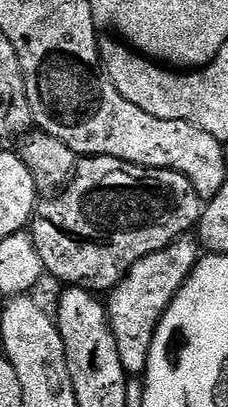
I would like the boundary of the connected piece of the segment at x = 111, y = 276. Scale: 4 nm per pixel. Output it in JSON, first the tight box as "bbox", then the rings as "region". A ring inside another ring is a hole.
{"bbox":[31,157,203,295],"region":[[[81,157],[77,162],[77,169],[73,172],[73,177],[69,180],[69,184],[56,195],[46,197],[49,198],[46,201],[44,198],[38,204],[37,208],[33,210],[33,219],[31,222],[31,234],[33,236],[35,251],[39,253],[39,257],[42,259],[44,272],[49,277],[51,275],[58,277],[61,281],[65,281],[61,283],[64,283],[66,286],[88,289],[94,295],[108,294],[125,278],[129,268],[135,263],[139,263],[139,259],[143,259],[155,251],[163,251],[163,247],[167,247],[172,241],[178,241],[179,238],[186,236],[190,231],[196,230],[203,212],[203,198],[195,191],[195,187],[191,187],[191,179],[179,175],[179,171],[171,171],[170,169],[145,169],[141,165],[132,165],[114,157]]]}

